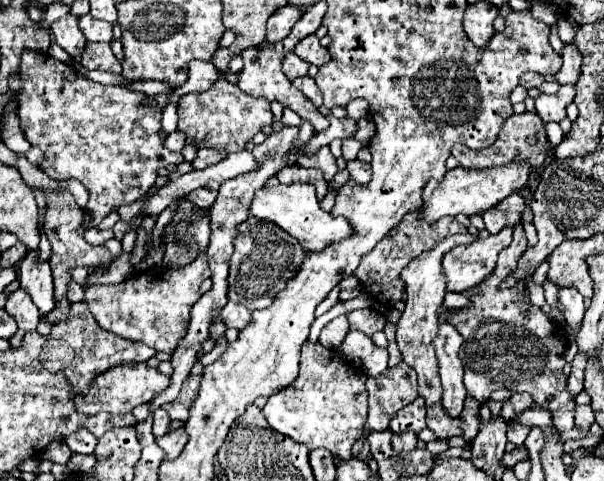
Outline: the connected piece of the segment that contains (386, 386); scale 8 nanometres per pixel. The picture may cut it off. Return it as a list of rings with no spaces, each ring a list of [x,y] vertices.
[[[401,362],[399,366],[393,366],[393,368],[387,368],[385,372],[381,372],[379,376],[369,376],[367,380],[367,392],[369,392],[369,418],[363,426],[363,438],[359,438],[353,448],[351,448],[351,454],[353,458],[359,458],[361,462],[369,464],[369,460],[373,458],[371,452],[369,452],[369,442],[367,442],[367,436],[371,432],[383,432],[383,430],[389,430],[389,420],[391,416],[401,410],[403,406],[407,406],[409,402],[413,402],[417,398],[417,374],[411,366],[407,366],[405,362]]]

